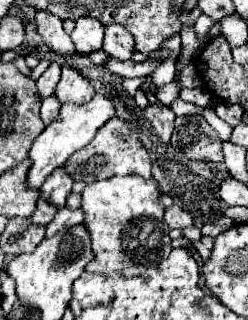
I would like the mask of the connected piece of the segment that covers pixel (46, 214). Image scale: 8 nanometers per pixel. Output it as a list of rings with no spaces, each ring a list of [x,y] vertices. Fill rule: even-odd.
[[[39,197],[37,207],[35,207],[33,215],[31,215],[31,223],[35,223],[35,225],[47,225],[55,217],[55,213],[57,213],[57,209],[51,209],[51,205],[47,205],[47,201],[43,201]]]

